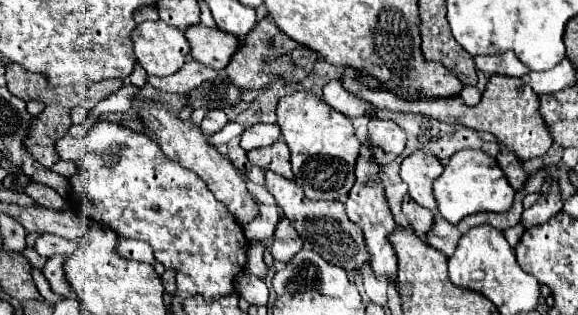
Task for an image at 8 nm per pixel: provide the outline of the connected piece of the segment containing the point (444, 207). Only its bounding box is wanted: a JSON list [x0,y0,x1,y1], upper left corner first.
[434,149,514,223]

